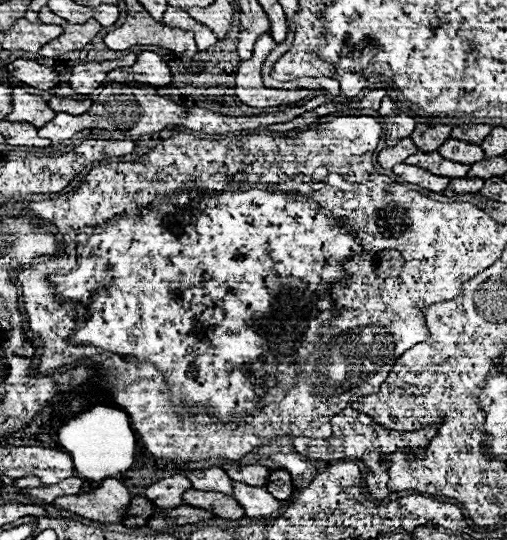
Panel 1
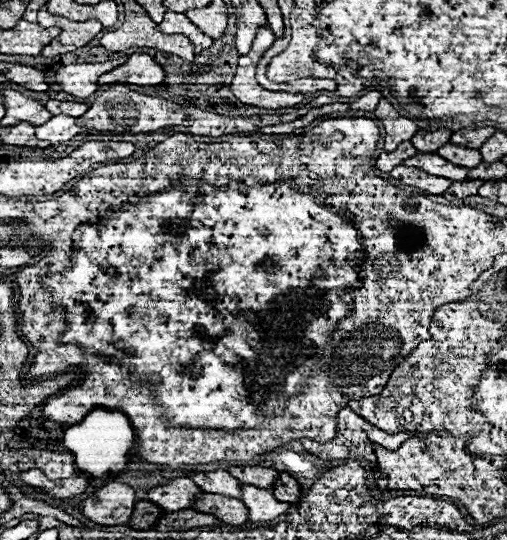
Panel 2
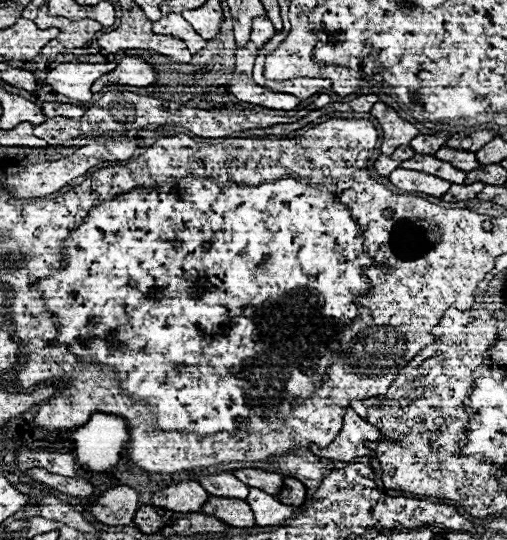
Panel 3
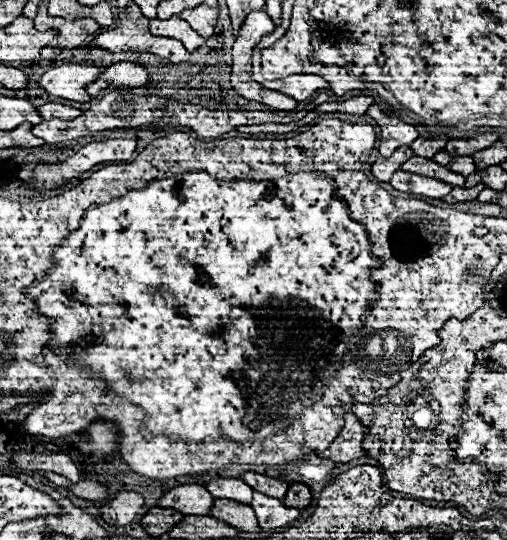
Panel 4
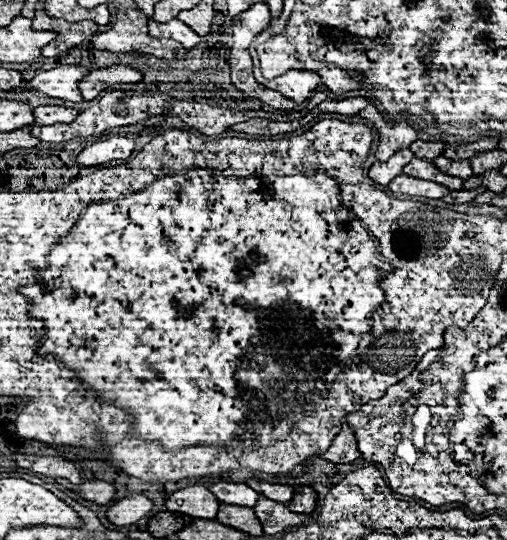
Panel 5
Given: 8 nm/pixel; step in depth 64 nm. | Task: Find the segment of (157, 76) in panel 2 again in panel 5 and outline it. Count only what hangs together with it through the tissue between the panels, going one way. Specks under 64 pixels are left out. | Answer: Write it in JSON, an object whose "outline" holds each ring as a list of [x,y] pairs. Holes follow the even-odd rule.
{"outline":[[[120,64],[120,66],[92,70],[80,82],[80,92],[84,100],[94,100],[102,90],[112,90],[120,84],[136,84],[136,82],[142,82],[142,74],[126,64]]]}

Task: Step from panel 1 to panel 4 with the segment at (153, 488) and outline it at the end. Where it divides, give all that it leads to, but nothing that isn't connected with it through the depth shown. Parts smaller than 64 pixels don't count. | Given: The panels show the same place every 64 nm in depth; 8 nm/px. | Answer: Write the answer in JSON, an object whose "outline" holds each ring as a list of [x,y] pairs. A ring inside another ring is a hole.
{"outline":[[[182,484],[174,486],[172,490],[164,492],[158,504],[162,508],[174,508],[182,514],[194,514],[194,516],[206,516],[212,506],[214,496],[200,484]]]}

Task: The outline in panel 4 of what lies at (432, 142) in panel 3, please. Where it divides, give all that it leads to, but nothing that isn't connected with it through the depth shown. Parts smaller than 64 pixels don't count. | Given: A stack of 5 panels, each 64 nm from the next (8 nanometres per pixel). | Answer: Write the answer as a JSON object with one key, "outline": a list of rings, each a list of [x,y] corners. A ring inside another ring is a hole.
{"outline":[[[440,136],[436,140],[426,140],[426,138],[418,138],[414,140],[414,144],[410,144],[410,148],[414,150],[416,156],[422,156],[422,158],[432,158],[436,156],[448,142],[448,136]]]}

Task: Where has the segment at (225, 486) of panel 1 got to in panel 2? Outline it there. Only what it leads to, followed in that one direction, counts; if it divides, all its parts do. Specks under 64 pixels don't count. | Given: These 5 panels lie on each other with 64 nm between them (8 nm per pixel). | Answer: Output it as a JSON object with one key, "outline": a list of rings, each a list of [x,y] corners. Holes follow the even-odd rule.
{"outline":[[[226,470],[198,472],[192,476],[192,480],[198,484],[202,492],[222,494],[222,496],[240,496],[240,484]]]}

